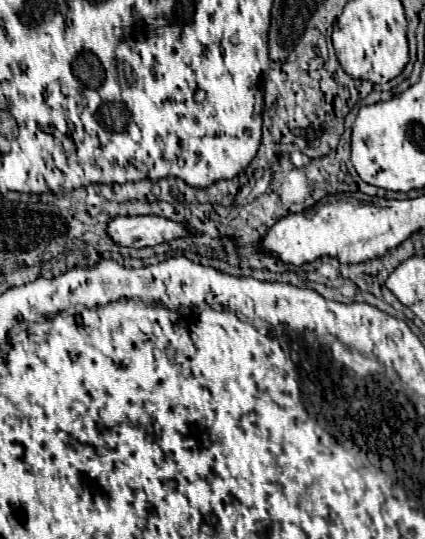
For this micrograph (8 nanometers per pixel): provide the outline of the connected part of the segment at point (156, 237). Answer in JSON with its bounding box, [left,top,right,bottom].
[108,216,188,248]

